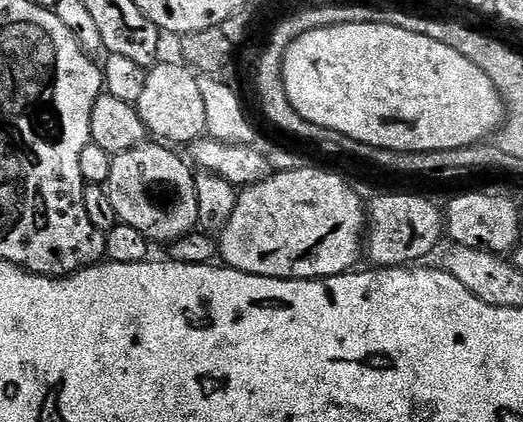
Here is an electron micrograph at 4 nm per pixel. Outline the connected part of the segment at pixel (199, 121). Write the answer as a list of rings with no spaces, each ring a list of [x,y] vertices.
[[[155,63],[147,71],[142,96],[136,107],[138,116],[155,139],[170,140],[186,146],[205,135],[207,114],[201,81],[189,67]]]

